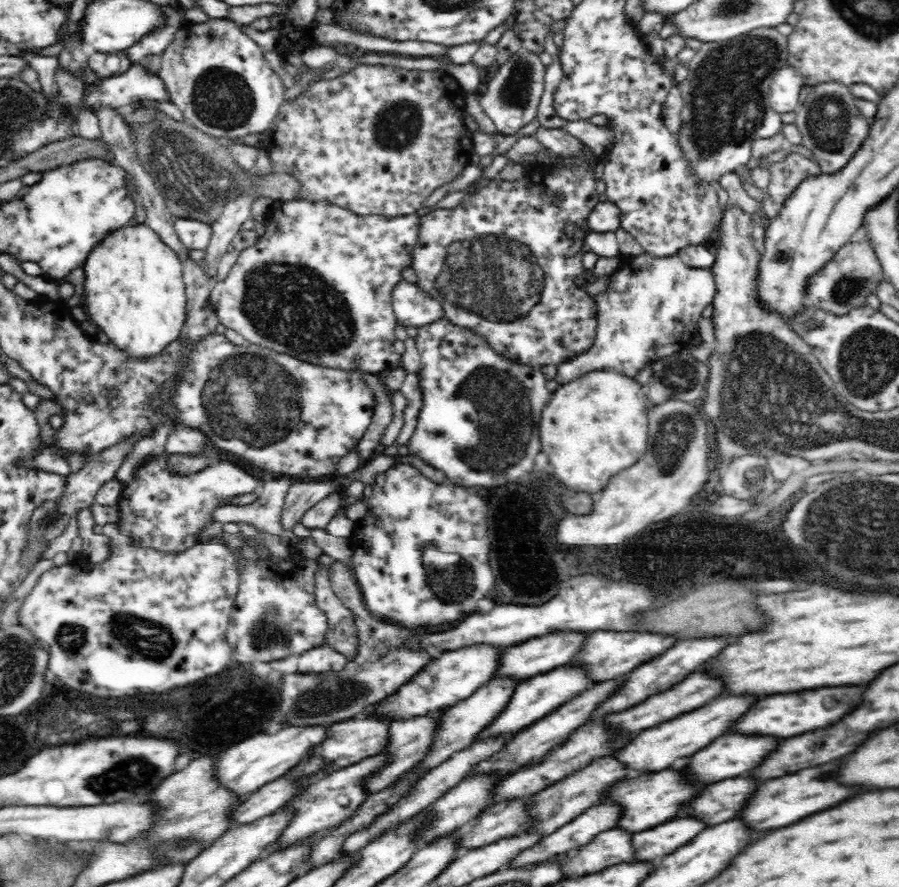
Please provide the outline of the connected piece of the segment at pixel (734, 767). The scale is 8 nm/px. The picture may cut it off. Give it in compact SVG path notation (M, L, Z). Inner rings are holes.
M744 734L724 736L724 738L718 738L706 750L692 756L692 762L688 764L688 768L702 782L728 780L730 776L746 776L746 772L750 772L750 768L754 768L754 764L758 764L758 760L762 760L762 756L770 752L770 748L774 748L774 740L778 738L776 736L744 736Z

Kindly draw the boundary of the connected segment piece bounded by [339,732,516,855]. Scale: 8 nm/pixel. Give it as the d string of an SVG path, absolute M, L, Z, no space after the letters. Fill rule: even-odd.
M509 732L502 735L490 736L490 738L474 742L472 746L462 750L462 752L456 752L450 760L446 760L446 762L442 762L440 766L430 769L430 772L428 772L426 776L422 776L422 780L408 792L408 796L406 796L406 799L400 805L389 809L387 814L382 816L373 825L372 829L367 829L366 831L361 831L350 836L345 841L345 846L339 854L353 855L354 853L358 853L366 847L366 844L372 842L383 832L390 830L390 828L394 828L394 825L398 825L400 822L404 822L404 820L413 818L415 815L421 815L422 812L430 809L437 800L440 799L440 796L443 796L446 792L450 792L450 789L458 786L458 783L462 782L464 779L471 777L472 774L474 774L474 770L476 770L476 766L478 766L480 762L488 762L488 760L494 758L494 754L500 754L500 752L510 744L510 740L512 740L514 736L516 736L516 733Z

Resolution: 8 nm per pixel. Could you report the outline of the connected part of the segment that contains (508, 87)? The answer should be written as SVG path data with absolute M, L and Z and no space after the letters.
M526 50L516 52L506 64L500 66L498 74L492 77L484 93L477 97L479 106L496 124L497 132L502 135L514 134L537 117L538 106L544 94L545 71L546 66L542 64L539 55Z

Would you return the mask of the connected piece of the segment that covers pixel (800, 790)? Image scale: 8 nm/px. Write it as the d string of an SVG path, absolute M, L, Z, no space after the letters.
M818 766L766 782L744 810L742 818L748 820L756 830L782 828L782 824L794 824L794 820L802 820L802 816L810 816L810 812L820 812L822 808L830 808L830 804L838 804L842 798L858 794L850 792L850 788L842 788L842 784L834 784L834 780L822 780L822 772L826 772L824 766Z

